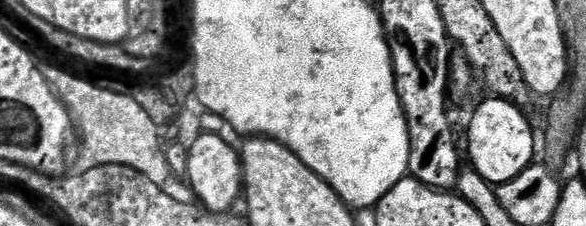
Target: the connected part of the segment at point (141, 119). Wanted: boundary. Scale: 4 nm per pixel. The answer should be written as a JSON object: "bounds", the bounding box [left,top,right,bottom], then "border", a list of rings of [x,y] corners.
{"bounds":[44,66,195,204],"border":[[[46,66],[44,73],[50,87],[58,93],[58,99],[66,105],[66,110],[70,114],[73,125],[76,127],[76,134],[82,137],[82,151],[78,154],[79,171],[88,168],[100,168],[104,164],[120,164],[124,168],[132,168],[136,172],[140,172],[144,176],[148,176],[148,180],[152,180],[152,184],[164,188],[164,192],[168,192],[168,196],[172,196],[172,200],[178,201],[180,204],[195,204],[194,189],[185,177],[180,176],[176,172],[172,172],[172,168],[166,159],[166,151],[164,149],[164,141],[160,135],[160,128],[152,122],[151,117],[144,112],[144,108],[137,103],[133,93],[121,94],[118,90],[109,90],[106,86],[97,86],[94,82],[89,82],[86,78],[81,78],[78,74],[69,74],[66,70],[61,70],[58,66]]]}

